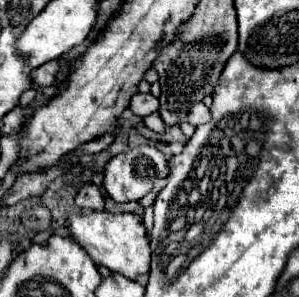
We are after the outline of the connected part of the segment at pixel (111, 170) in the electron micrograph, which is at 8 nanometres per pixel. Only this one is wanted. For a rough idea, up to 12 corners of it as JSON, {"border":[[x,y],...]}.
{"border":[[153,146],[113,156],[105,190],[115,202],[141,200],[169,170]]}

